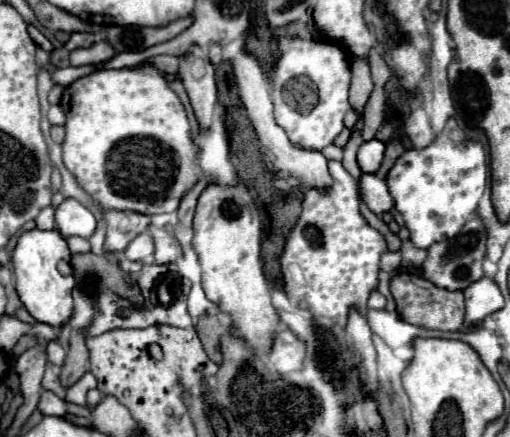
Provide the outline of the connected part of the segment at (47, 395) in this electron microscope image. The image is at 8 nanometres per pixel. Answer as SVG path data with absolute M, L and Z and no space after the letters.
M43 392L41 400L39 400L39 410L47 416L65 416L67 414L67 402L63 398L59 398L53 392Z

